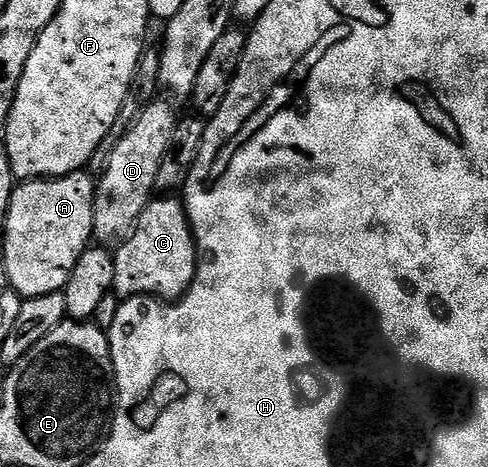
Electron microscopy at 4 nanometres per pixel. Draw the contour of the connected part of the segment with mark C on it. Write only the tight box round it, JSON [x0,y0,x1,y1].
[112,194,200,302]

